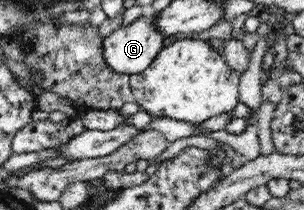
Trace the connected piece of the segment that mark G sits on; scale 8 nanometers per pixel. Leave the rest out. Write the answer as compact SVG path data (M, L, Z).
M141 16L102 41L102 56L117 74L142 73L159 55L165 37L155 31L152 17Z

